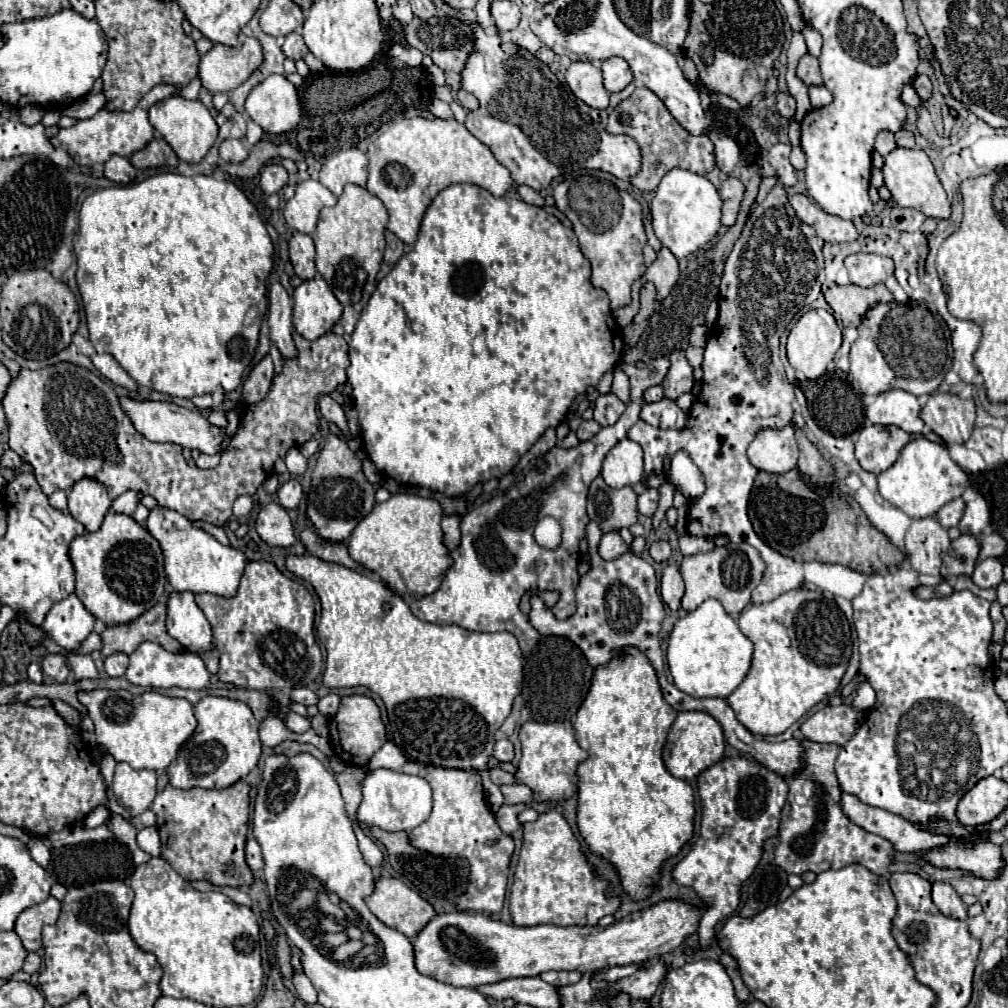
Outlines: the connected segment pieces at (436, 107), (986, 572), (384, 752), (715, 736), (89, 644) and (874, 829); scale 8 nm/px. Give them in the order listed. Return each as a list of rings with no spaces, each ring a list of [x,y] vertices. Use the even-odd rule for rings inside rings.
[[[432,99],[432,103],[430,103],[430,113],[432,113],[434,117],[438,117],[438,119],[444,119],[444,121],[448,121],[448,119],[454,117],[450,105],[444,103],[444,101],[440,101],[440,99]]]
[[[986,559],[976,563],[972,581],[978,587],[996,587],[1002,581],[1002,563],[998,559]]]
[[[386,743],[382,745],[374,757],[370,759],[368,763],[368,771],[374,771],[378,767],[384,767],[384,769],[394,769],[394,771],[400,771],[404,767],[404,763],[408,763],[408,759],[404,757],[404,753],[400,753],[400,749],[394,745],[394,743]]]
[[[680,711],[664,745],[664,763],[674,777],[692,779],[722,759],[724,745],[722,727],[712,715],[704,711]]]
[[[92,631],[92,633],[84,639],[84,645],[80,645],[80,649],[74,649],[74,651],[70,651],[70,653],[76,653],[76,655],[90,655],[92,651],[100,651],[100,649],[102,649],[100,635]]]
[[[842,793],[840,805],[844,815],[862,827],[868,833],[880,835],[886,841],[892,843],[896,851],[924,851],[932,847],[942,847],[948,843],[944,835],[934,835],[934,833],[924,833],[916,829],[910,821],[902,819],[900,815],[892,815],[884,809],[876,809],[870,805],[864,805],[856,795]]]

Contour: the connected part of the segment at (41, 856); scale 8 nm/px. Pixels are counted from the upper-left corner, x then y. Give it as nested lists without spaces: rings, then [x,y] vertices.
[[[34,837],[32,841],[28,841],[28,849],[30,849],[30,855],[32,859],[42,865],[42,867],[48,867],[48,861],[50,861],[50,851],[48,847],[44,845],[44,841],[40,837]]]

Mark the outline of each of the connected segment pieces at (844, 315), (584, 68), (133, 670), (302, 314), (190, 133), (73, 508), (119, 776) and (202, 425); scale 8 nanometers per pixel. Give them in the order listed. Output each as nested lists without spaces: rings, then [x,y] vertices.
[[[884,283],[868,289],[862,289],[858,285],[834,285],[824,293],[824,297],[846,327],[858,327],[868,309],[878,303],[890,303],[894,299]]]
[[[576,61],[566,71],[566,83],[572,93],[594,109],[606,109],[610,93],[602,85],[602,71],[592,63]]]
[[[144,641],[130,655],[126,669],[126,679],[140,687],[186,687],[186,689],[204,689],[210,687],[210,673],[204,667],[204,661],[192,653],[170,653],[152,641]]]
[[[320,275],[296,287],[292,323],[304,339],[312,341],[328,333],[340,315],[342,305]]]
[[[172,95],[172,97],[152,105],[150,123],[162,135],[162,139],[174,149],[174,153],[188,163],[198,163],[208,153],[208,149],[212,147],[212,143],[218,135],[218,125],[212,119],[206,105],[202,101],[190,101],[180,95]]]
[[[94,479],[78,481],[68,493],[68,511],[76,521],[80,521],[86,527],[86,531],[100,529],[110,505],[112,501],[104,485],[100,485]]]
[[[116,763],[112,791],[118,803],[136,817],[152,807],[156,797],[156,773],[150,769],[132,769],[128,763]]]
[[[120,397],[120,407],[128,413],[132,425],[146,439],[156,443],[176,443],[180,447],[198,449],[202,453],[218,453],[222,441],[222,429],[208,423],[208,419],[200,411],[190,411],[172,401],[136,401],[130,397]]]

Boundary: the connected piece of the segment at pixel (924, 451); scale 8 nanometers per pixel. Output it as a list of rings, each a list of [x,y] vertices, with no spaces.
[[[916,437],[908,445],[904,445],[896,463],[878,475],[880,495],[912,519],[932,517],[942,505],[958,499],[968,485],[968,475],[950,459],[946,447],[926,437]]]

